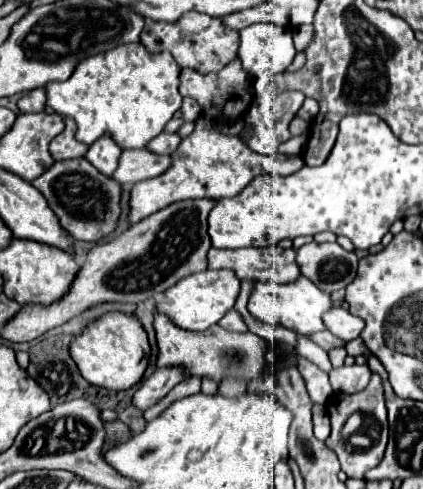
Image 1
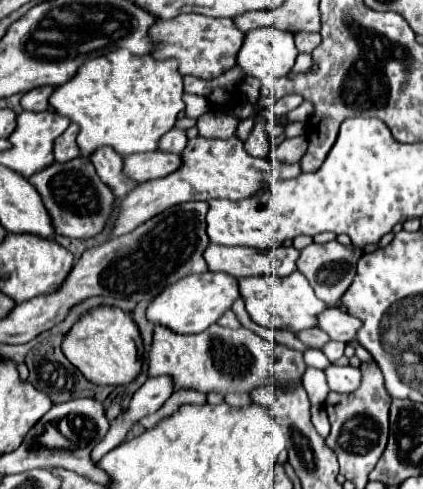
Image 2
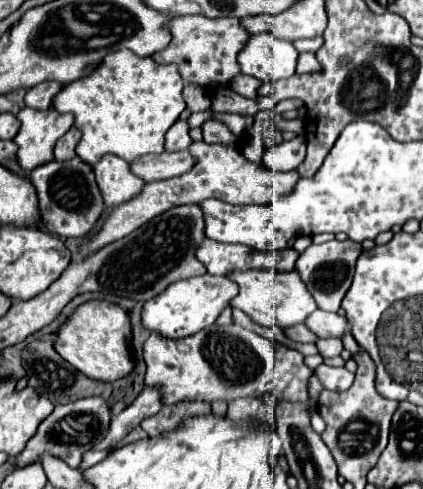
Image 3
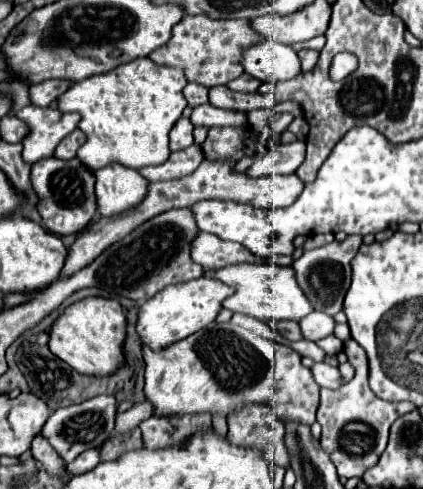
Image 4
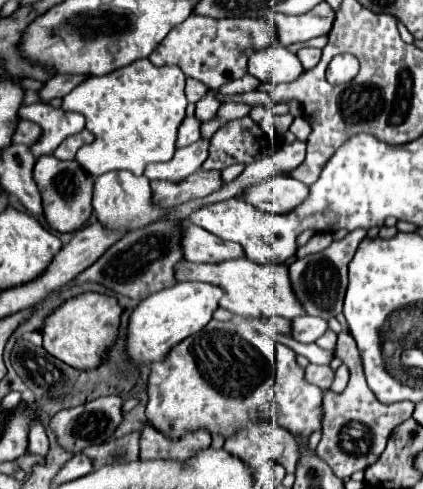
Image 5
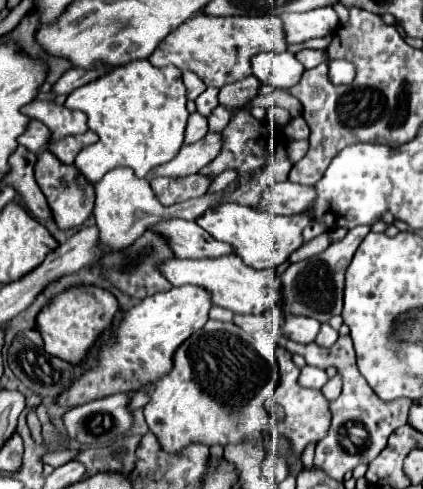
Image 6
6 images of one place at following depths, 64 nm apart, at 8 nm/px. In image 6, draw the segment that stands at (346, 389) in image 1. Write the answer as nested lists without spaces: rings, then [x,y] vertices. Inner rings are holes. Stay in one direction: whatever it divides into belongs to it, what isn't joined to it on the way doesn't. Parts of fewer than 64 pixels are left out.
[[[304,366],[298,380],[300,380],[300,386],[306,386],[306,388],[322,388],[328,382],[328,374],[326,370],[316,366]]]

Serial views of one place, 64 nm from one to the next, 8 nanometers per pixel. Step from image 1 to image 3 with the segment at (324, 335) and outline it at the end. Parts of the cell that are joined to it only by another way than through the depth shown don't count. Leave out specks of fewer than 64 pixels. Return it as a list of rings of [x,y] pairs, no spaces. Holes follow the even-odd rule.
[[[304,324],[294,326],[294,328],[286,328],[284,332],[286,332],[292,340],[296,340],[296,342],[312,342],[312,344],[318,342],[318,336],[314,336],[314,332],[308,330]]]

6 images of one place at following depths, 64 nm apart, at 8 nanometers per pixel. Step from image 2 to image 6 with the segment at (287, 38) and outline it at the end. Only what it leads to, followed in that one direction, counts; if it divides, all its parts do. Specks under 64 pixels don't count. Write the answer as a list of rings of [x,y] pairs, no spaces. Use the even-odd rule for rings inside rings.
[[[260,52],[252,56],[252,74],[274,88],[288,88],[300,80],[304,66],[290,52]]]

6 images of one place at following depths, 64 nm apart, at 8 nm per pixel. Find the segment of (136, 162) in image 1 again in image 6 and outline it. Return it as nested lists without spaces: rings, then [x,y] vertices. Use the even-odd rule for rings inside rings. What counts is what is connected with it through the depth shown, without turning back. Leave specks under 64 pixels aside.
[[[206,134],[204,140],[194,142],[190,146],[182,146],[176,158],[160,168],[152,168],[152,176],[166,176],[166,178],[182,178],[200,172],[212,156],[220,152],[220,134]]]

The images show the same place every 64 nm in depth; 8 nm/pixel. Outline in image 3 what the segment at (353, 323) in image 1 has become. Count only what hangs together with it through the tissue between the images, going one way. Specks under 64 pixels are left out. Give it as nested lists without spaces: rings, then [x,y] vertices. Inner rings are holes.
[[[312,312],[312,316],[308,316],[306,326],[320,338],[342,338],[348,330],[350,330],[350,322],[346,316],[338,314],[338,312]]]

